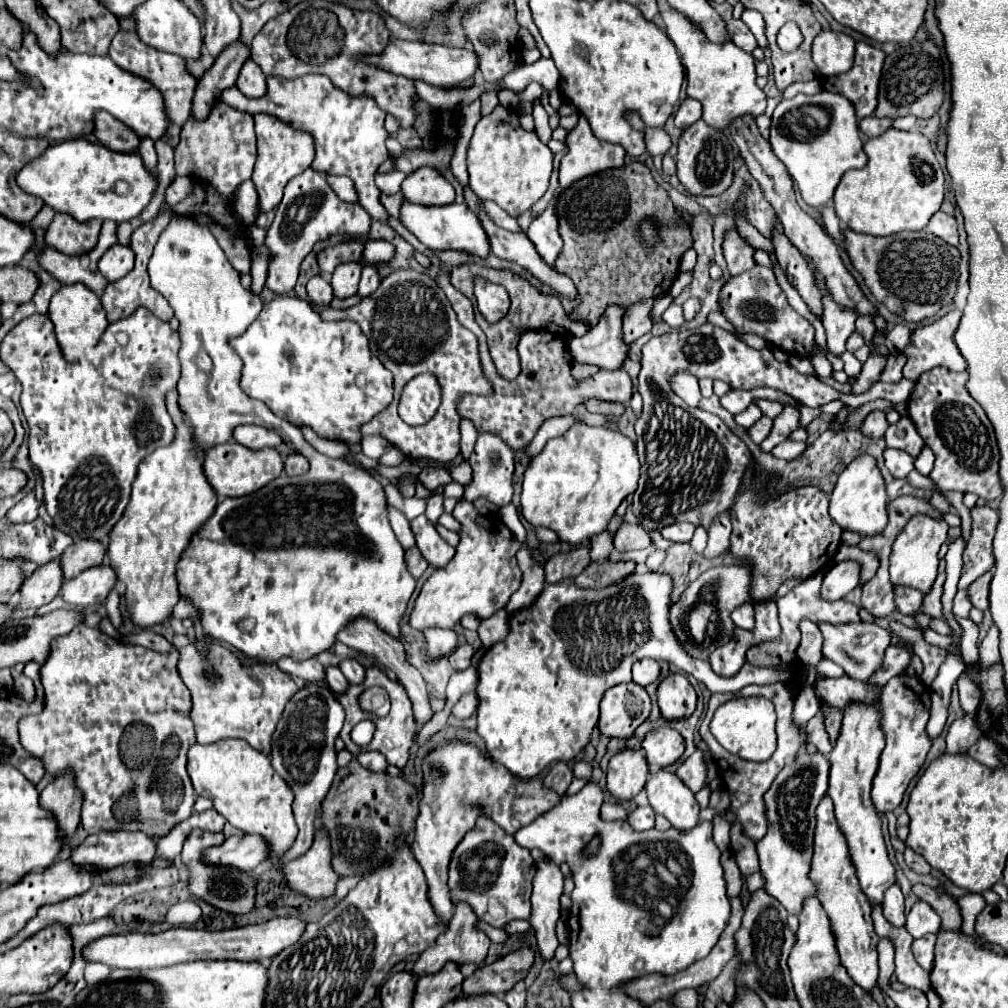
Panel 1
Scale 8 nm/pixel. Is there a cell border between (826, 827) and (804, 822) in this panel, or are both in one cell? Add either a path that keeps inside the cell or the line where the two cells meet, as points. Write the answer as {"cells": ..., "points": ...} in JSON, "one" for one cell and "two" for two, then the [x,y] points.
{"cells":"two","points":[[817,896],[818,887],[815,886],[814,880],[810,877],[811,860],[814,850],[813,840],[817,823],[815,810],[820,801],[827,796]]}

